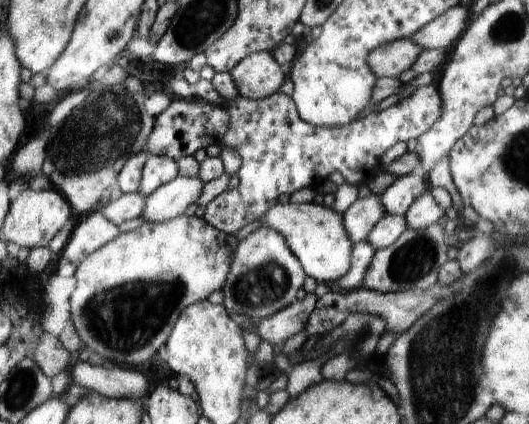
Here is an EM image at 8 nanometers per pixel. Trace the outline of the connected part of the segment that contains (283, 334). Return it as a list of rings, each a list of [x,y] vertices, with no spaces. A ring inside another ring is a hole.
[[[305,293],[298,302],[258,321],[254,326],[257,334],[272,345],[284,344],[289,337],[305,329],[317,300],[317,293]]]

